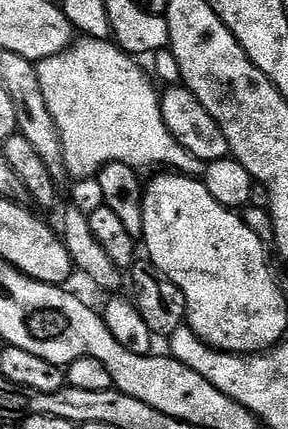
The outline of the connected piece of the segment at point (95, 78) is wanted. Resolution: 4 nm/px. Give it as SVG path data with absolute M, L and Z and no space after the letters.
M85 37L75 41L67 50L62 52L59 56L48 58L42 63L39 63L38 76L40 78L40 88L43 92L47 108L51 112L63 142L63 167L67 168L70 175L74 176L73 179L89 179L95 177L104 167L108 164L121 164L128 168L133 169L135 172L141 172L146 168L152 167L158 163L164 156L164 146L172 147L175 145L175 138L169 134L165 126L164 117L161 112L161 95L159 89L156 90L153 82L149 76L137 66L137 62L131 55L125 53L115 43L107 39L95 39L92 37Z

